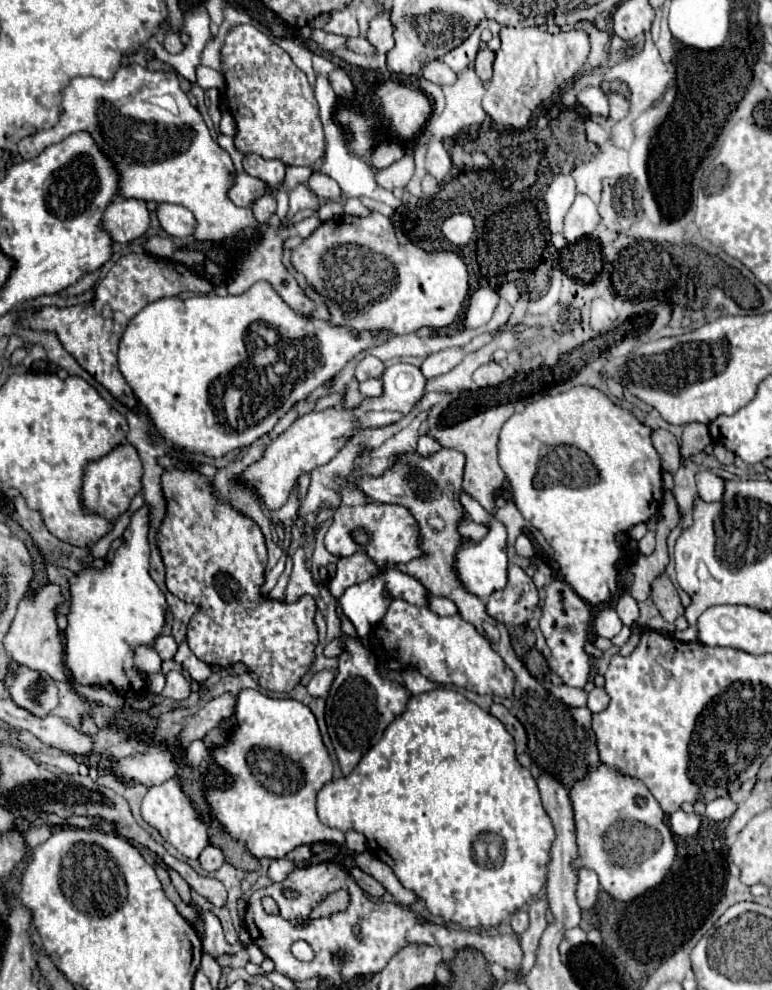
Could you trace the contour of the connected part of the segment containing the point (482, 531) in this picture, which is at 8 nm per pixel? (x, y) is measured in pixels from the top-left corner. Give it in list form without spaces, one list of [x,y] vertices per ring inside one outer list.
[[[462,518],[462,520],[458,522],[456,530],[458,530],[462,536],[470,538],[471,540],[480,540],[480,538],[486,536],[488,526],[478,524],[478,522],[474,522],[472,518]]]

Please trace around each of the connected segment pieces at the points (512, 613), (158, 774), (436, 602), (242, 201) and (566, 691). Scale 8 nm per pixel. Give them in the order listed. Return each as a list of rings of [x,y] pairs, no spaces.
[[[518,566],[508,568],[508,584],[486,598],[486,612],[498,622],[520,626],[538,606],[538,590],[532,578]]]
[[[148,746],[142,754],[110,762],[108,772],[122,782],[136,782],[150,788],[170,780],[176,774],[176,762],[166,746]]]
[[[428,594],[428,608],[438,616],[454,616],[458,613],[456,604],[452,600],[446,600],[444,596],[434,596],[434,594]]]
[[[234,174],[234,182],[228,190],[228,198],[236,206],[250,206],[254,200],[258,200],[266,192],[266,186],[260,180],[254,178],[240,178],[240,174]]]
[[[550,684],[548,692],[554,698],[558,698],[560,702],[564,702],[566,706],[574,706],[574,708],[576,706],[586,706],[586,692],[580,690],[580,688],[570,688],[570,686],[564,686],[564,684],[560,684],[560,686]]]

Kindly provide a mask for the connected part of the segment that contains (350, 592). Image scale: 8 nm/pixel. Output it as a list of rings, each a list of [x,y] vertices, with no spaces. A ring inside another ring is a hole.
[[[386,570],[386,572],[380,572],[378,576],[372,576],[370,580],[362,582],[362,584],[356,584],[356,586],[348,588],[338,598],[338,604],[340,604],[342,612],[344,612],[344,616],[354,624],[358,634],[366,636],[374,628],[374,624],[378,624],[384,618],[384,614],[386,614],[386,610],[388,610],[392,600],[402,598],[402,600],[406,600],[410,604],[426,606],[426,592],[428,590],[414,576],[398,572],[398,570]]]

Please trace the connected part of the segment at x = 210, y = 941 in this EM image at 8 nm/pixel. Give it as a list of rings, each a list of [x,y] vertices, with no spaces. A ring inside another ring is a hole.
[[[202,912],[202,920],[204,920],[204,926],[206,926],[204,936],[202,936],[202,950],[206,954],[210,954],[212,958],[218,958],[223,954],[235,954],[242,948],[240,941],[236,945],[230,945],[226,942],[222,926],[212,912]]]

